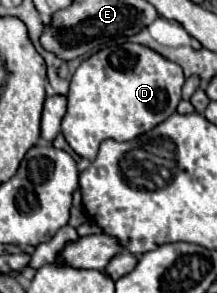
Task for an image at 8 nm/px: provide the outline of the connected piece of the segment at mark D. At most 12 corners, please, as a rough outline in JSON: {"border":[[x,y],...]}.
{"border":[[105,47],[71,77],[63,137],[93,161],[171,117],[183,69]]}

